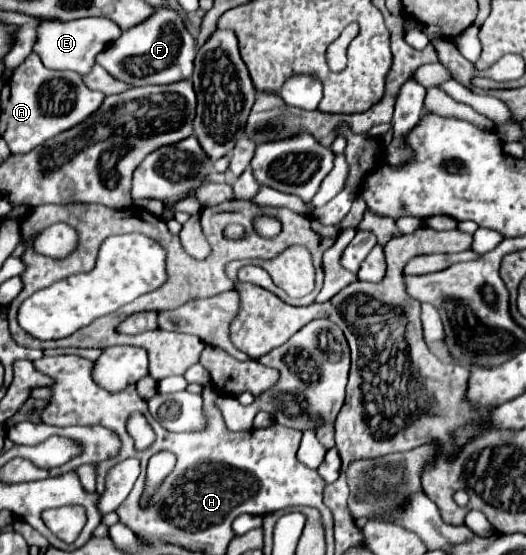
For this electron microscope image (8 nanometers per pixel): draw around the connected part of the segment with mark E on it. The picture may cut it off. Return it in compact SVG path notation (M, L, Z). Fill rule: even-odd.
M80 18L70 22L42 22L36 28L34 52L42 58L42 64L50 70L72 70L78 74L88 72L94 66L94 56L102 52L116 36L120 36L118 24L108 18Z

